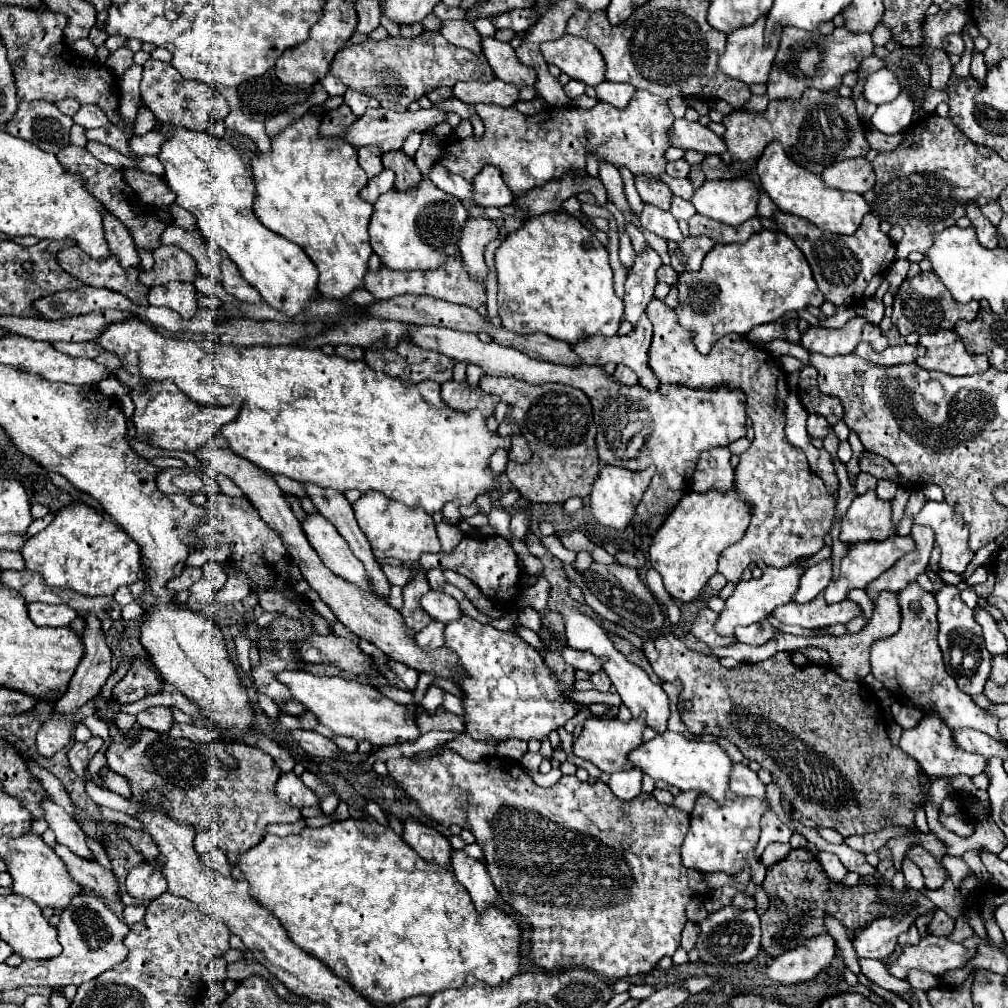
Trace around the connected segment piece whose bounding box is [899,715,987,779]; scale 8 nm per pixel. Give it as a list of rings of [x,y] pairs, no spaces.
[[[925,715],[923,721],[915,729],[903,731],[899,745],[907,755],[917,759],[921,771],[927,773],[931,779],[953,777],[953,775],[975,777],[979,773],[983,773],[987,767],[987,759],[983,755],[973,755],[973,753],[961,751],[959,747],[953,747],[953,731],[949,727],[945,727],[945,723],[941,723],[941,719],[937,719],[937,715]]]

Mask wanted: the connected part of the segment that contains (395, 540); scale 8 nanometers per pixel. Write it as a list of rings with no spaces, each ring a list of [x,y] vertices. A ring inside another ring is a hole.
[[[367,491],[353,503],[355,519],[365,533],[365,537],[371,543],[371,549],[377,559],[395,557],[399,561],[419,559],[423,553],[439,553],[441,543],[437,537],[437,529],[433,523],[433,517],[425,513],[423,507],[405,507],[403,503],[397,503],[379,491]]]

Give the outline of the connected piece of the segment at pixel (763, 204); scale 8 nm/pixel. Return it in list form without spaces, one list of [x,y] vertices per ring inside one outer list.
[[[759,189],[759,193],[761,193],[759,207],[757,207],[757,213],[759,213],[759,217],[769,217],[769,215],[773,215],[773,213],[777,211],[775,203],[769,199],[769,195],[767,195],[763,189]]]

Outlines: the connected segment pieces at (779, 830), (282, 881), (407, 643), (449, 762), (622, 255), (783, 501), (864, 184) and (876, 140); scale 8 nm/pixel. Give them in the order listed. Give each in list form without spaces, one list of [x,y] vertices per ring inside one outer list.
[[[767,809],[767,813],[765,813],[763,819],[761,819],[761,839],[759,839],[755,849],[755,857],[759,860],[763,849],[765,849],[771,841],[789,843],[791,835],[793,835],[791,829],[777,819],[777,815],[773,813],[773,809]]]
[[[371,815],[365,819],[347,819],[347,821],[337,821],[331,825],[323,825],[319,829],[307,827],[297,835],[287,835],[287,837],[277,837],[277,835],[265,835],[259,845],[249,849],[247,853],[241,855],[239,859],[239,871],[243,871],[245,879],[249,881],[251,895],[267,907],[275,917],[281,919],[283,927],[287,929],[289,937],[307,953],[313,957],[321,959],[325,965],[329,965],[335,975],[341,979],[349,981],[363,997],[369,997],[373,1003],[397,1003],[407,997],[415,995],[433,995],[443,989],[455,989],[461,987],[467,979],[467,975],[477,977],[479,981],[487,985],[501,985],[507,983],[513,975],[519,973],[521,965],[521,929],[519,921],[515,921],[511,915],[507,915],[501,907],[489,907],[489,911],[477,911],[473,907],[473,901],[469,899],[469,893],[461,883],[455,881],[455,875],[451,871],[445,871],[445,867],[437,867],[435,863],[425,863],[391,827],[377,823]]]
[[[213,443],[203,445],[201,449],[197,449],[193,453],[199,461],[205,461],[207,465],[211,465],[217,473],[227,475],[243,493],[245,497],[253,503],[253,507],[257,509],[257,513],[261,515],[261,519],[281,537],[281,541],[285,543],[287,553],[291,555],[291,559],[299,565],[303,579],[309,583],[311,589],[315,589],[319,593],[319,597],[331,607],[331,611],[335,613],[335,617],[351,631],[355,633],[359,639],[365,639],[369,643],[373,643],[375,647],[379,647],[387,657],[391,657],[393,661],[405,663],[417,671],[435,671],[437,677],[449,679],[451,677],[451,669],[455,669],[455,661],[457,657],[447,649],[447,647],[439,647],[431,653],[423,653],[417,645],[415,645],[415,637],[413,633],[407,631],[407,627],[401,621],[401,615],[397,609],[389,607],[383,599],[371,595],[369,591],[357,591],[357,587],[353,587],[353,583],[345,583],[339,575],[333,575],[319,559],[319,555],[315,553],[315,549],[309,545],[299,519],[293,515],[289,501],[285,499],[285,493],[279,489],[279,485],[275,483],[275,479],[261,471],[259,467],[253,467],[253,463],[249,463],[247,459],[241,459],[239,455],[233,455],[233,451],[223,449],[223,447],[215,447]]]
[[[443,751],[441,755],[433,757],[431,761],[415,761],[415,759],[407,759],[407,757],[391,759],[391,761],[387,761],[387,769],[389,769],[389,775],[419,803],[419,807],[423,809],[423,813],[427,817],[435,819],[437,823],[441,823],[445,827],[451,827],[453,823],[457,823],[457,825],[461,825],[461,829],[467,827],[477,837],[477,843],[481,845],[481,849],[485,853],[485,865],[489,869],[489,875],[491,875],[493,885],[497,887],[501,899],[505,903],[509,903],[515,911],[519,911],[519,915],[531,927],[531,961],[537,967],[541,967],[543,971],[555,973],[555,971],[565,971],[571,967],[583,967],[583,969],[589,969],[589,971],[597,973],[599,977],[607,977],[611,981],[627,977],[627,975],[649,973],[659,963],[661,957],[673,955],[675,949],[679,947],[681,931],[687,923],[685,907],[687,907],[689,899],[705,897],[709,893],[705,875],[685,869],[681,865],[679,849],[689,831],[689,815],[683,811],[677,811],[673,805],[659,803],[649,793],[641,793],[633,801],[619,801],[605,783],[601,783],[601,781],[597,781],[595,785],[581,783],[575,775],[563,775],[557,785],[543,789],[543,787],[535,785],[523,773],[521,763],[517,763],[517,761],[509,761],[509,759],[501,759],[501,757],[487,757],[483,761],[471,763],[453,751]]]
[[[625,231],[619,233],[619,259],[627,269],[631,269],[631,265],[635,261],[635,251],[633,251],[633,245],[631,245],[629,237],[625,235]]]
[[[653,299],[645,309],[649,321],[653,323],[653,341],[649,347],[649,367],[653,373],[657,373],[657,379],[661,383],[677,383],[687,387],[715,387],[721,383],[727,383],[729,387],[741,387],[747,396],[747,417],[753,421],[755,439],[751,447],[741,453],[741,461],[735,469],[735,483],[739,489],[739,495],[753,505],[753,519],[749,523],[749,529],[745,531],[743,539],[737,541],[733,547],[727,547],[719,557],[719,573],[731,581],[739,583],[743,571],[755,563],[765,561],[771,567],[787,567],[795,563],[799,557],[811,557],[825,545],[825,535],[831,531],[833,517],[835,517],[835,501],[827,493],[827,487],[823,481],[809,469],[807,457],[799,447],[793,447],[785,437],[785,399],[789,389],[787,379],[779,363],[771,357],[771,353],[757,349],[745,335],[727,335],[725,339],[719,339],[709,355],[701,355],[697,347],[693,347],[693,335],[685,331],[677,323],[677,315],[673,309],[669,309],[663,301]]]
[[[861,157],[861,159],[845,159],[839,161],[823,171],[823,181],[829,187],[841,189],[841,191],[855,191],[855,193],[865,193],[873,189],[875,175],[871,163]]]
[[[873,127],[867,129],[867,141],[869,141],[869,147],[871,149],[877,149],[877,151],[893,151],[901,141],[905,141],[907,137],[907,131],[905,133],[895,133],[895,135],[885,135]]]

